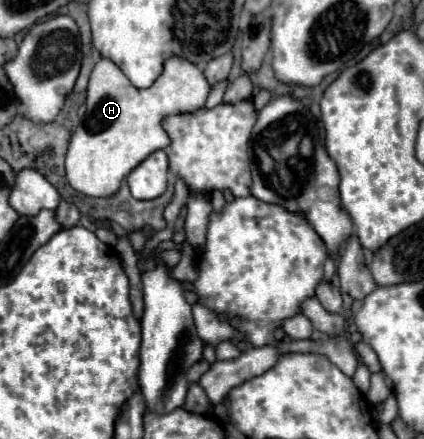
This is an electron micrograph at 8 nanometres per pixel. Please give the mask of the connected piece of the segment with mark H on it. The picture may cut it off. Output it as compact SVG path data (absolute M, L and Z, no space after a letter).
M170 57L162 75L148 89L136 89L126 75L110 61L100 59L90 75L86 111L82 125L70 137L66 151L66 179L70 187L88 197L114 195L128 173L150 153L170 147L170 137L162 127L168 115L194 113L204 107L210 85L204 73L190 61Z

